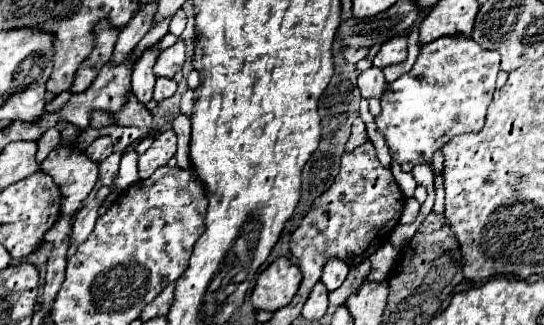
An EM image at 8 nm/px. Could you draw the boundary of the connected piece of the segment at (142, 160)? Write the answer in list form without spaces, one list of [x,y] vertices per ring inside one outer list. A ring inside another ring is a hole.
[[[166,130],[160,136],[156,136],[152,146],[138,158],[140,180],[150,178],[150,174],[154,174],[154,170],[158,170],[160,166],[168,164],[168,160],[174,154],[176,154],[176,134],[172,130]]]

